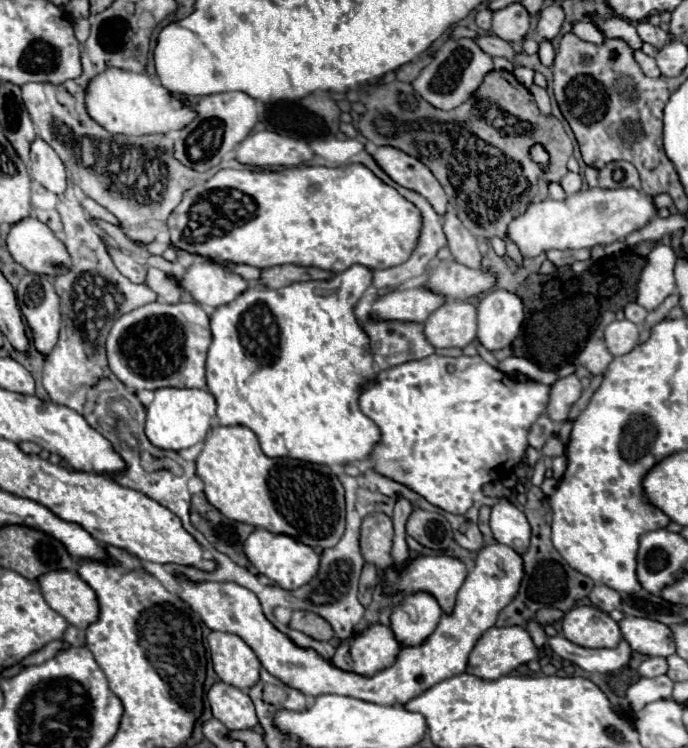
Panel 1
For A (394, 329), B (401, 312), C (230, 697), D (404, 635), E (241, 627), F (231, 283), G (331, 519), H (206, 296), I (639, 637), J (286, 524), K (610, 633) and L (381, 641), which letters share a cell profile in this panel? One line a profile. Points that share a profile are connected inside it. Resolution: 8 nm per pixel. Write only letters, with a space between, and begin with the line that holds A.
A
B
C
D
E
F H
G J
I
K
L

